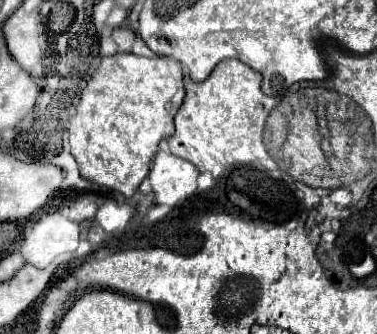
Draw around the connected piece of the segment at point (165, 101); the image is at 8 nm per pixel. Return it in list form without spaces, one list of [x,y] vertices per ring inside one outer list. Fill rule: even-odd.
[[[115,54],[103,58],[81,94],[81,102],[69,124],[71,154],[85,180],[133,196],[149,174],[149,164],[159,142],[173,134],[173,116],[185,96],[181,64],[173,58],[143,58]]]

